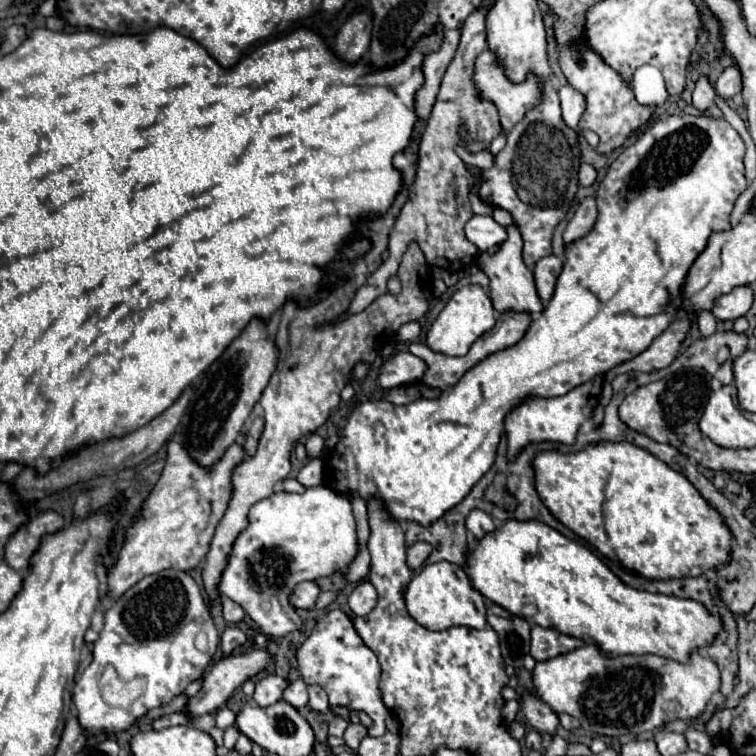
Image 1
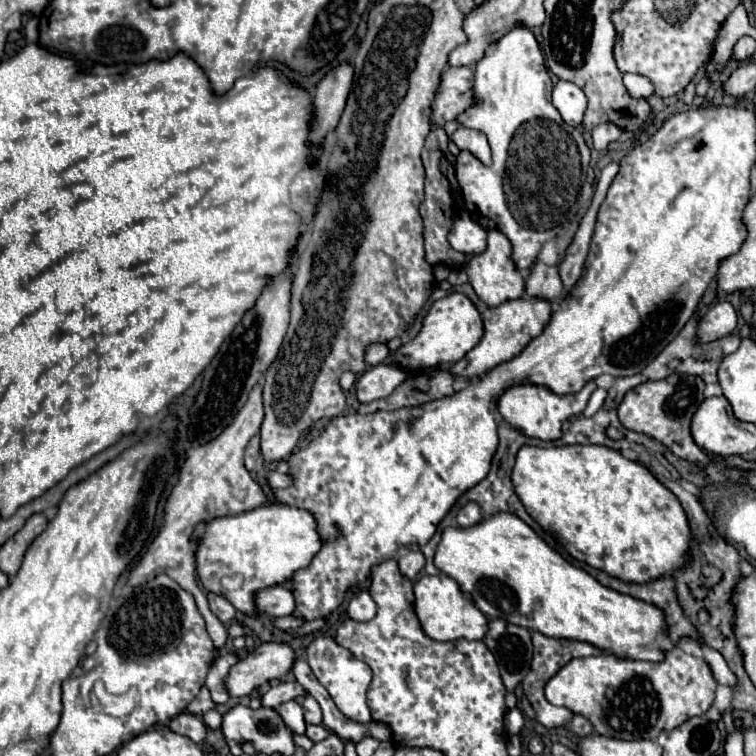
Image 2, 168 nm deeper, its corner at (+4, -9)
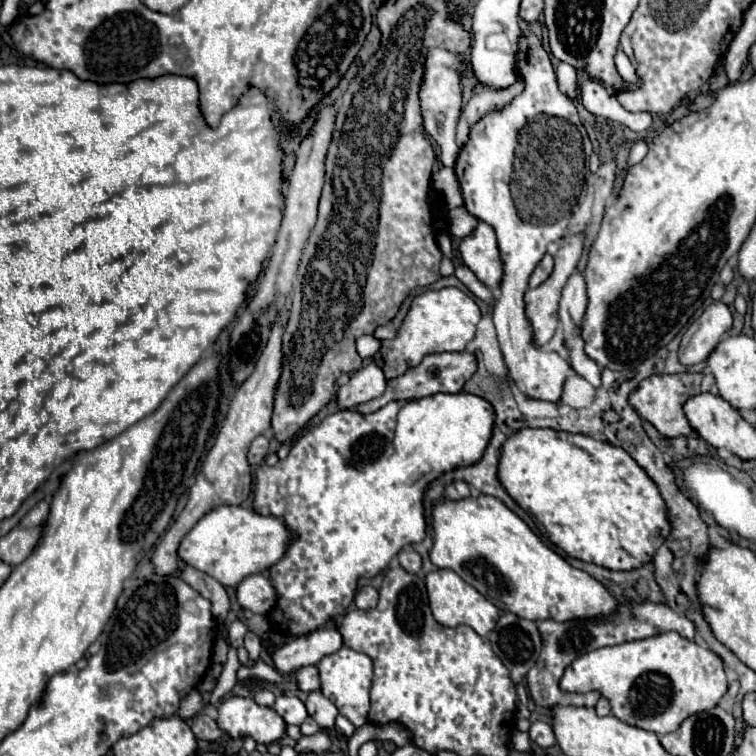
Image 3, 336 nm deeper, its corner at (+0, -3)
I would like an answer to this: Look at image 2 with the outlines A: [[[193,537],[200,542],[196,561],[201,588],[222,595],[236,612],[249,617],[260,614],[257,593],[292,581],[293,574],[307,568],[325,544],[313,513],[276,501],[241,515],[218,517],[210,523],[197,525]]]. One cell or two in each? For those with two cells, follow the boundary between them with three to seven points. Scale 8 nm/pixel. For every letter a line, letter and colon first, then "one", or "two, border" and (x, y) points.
A: one

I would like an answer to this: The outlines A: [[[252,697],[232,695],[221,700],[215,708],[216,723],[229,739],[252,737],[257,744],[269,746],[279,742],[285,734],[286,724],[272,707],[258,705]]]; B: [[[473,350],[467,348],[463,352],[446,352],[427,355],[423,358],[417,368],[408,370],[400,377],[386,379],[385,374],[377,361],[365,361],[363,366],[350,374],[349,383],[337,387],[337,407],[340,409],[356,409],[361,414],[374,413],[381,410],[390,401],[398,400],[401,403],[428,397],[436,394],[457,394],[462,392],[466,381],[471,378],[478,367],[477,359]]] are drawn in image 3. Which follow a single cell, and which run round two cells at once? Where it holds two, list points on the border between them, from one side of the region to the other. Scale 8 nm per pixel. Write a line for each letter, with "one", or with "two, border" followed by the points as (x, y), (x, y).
A: one
B: two, border (388, 380), (379, 396), (362, 402), (354, 408)

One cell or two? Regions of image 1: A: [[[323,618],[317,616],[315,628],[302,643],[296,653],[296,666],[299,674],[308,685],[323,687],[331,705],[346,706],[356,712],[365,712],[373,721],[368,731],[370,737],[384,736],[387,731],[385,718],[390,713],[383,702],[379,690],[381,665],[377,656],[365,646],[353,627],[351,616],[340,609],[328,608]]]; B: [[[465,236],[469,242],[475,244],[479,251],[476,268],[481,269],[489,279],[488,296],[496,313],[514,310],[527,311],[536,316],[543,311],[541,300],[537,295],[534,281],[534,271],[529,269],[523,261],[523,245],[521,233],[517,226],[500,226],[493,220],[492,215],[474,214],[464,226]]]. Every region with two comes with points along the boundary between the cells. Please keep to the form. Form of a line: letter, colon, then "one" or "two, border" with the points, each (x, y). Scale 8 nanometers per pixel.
A: one
B: two, border (505, 227), (505, 238), (491, 251), (481, 252)

